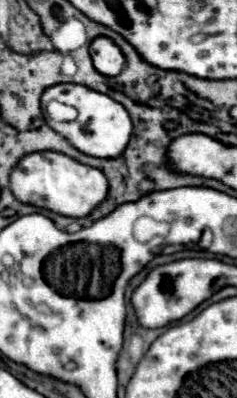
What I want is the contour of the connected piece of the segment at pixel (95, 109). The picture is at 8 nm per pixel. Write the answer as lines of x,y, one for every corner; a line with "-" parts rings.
62,83
62,85
54,85
54,87
46,89
42,95
42,107
46,107
46,103
52,99
72,105
78,111
78,117
68,123
46,119
46,123
56,133
60,133
64,139
68,139
70,145
74,145
78,151
82,151
90,157
98,157
98,159
116,159
124,153
124,149
130,143
132,129
134,129
132,119
130,119
128,111
124,109
124,105
120,105
118,101
114,101
112,97
108,97
104,93
98,93
86,85
76,85
76,83

